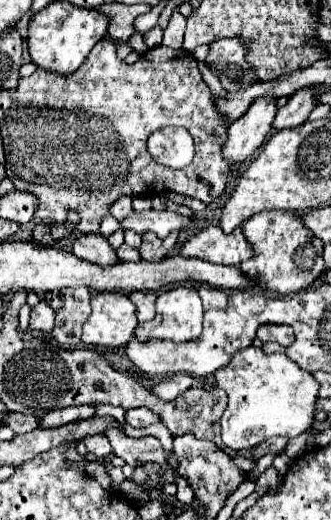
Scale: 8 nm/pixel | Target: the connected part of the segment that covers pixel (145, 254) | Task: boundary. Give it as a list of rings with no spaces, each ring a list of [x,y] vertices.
[[[150,232],[142,234],[142,246],[140,246],[140,256],[142,256],[142,260],[158,262],[158,260],[166,258],[168,252],[174,248],[176,238],[178,238],[178,232],[172,232],[172,234],[168,234],[166,238],[158,238],[158,236],[150,234]]]

